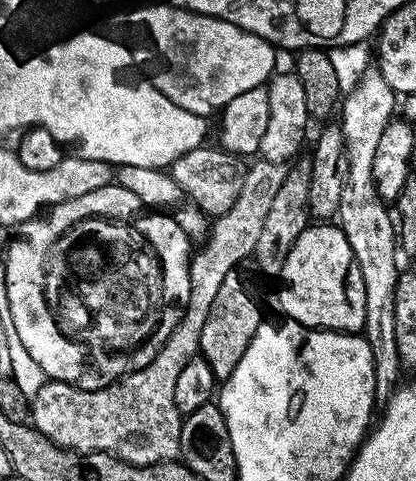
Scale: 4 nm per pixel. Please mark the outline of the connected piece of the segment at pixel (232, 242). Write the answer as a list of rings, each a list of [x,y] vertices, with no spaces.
[[[254,160],[249,162],[251,165],[243,172],[240,193],[236,195],[232,207],[228,207],[224,215],[213,218],[204,240],[191,256],[188,307],[180,323],[176,323],[176,331],[172,331],[160,351],[156,351],[156,357],[143,369],[126,373],[112,384],[99,389],[78,389],[75,385],[63,381],[47,379],[40,391],[36,391],[30,402],[29,420],[53,445],[59,445],[62,449],[73,449],[79,455],[110,453],[119,461],[127,461],[133,465],[155,465],[157,461],[173,461],[178,457],[183,414],[178,412],[174,402],[176,378],[180,375],[184,363],[188,363],[188,359],[199,356],[200,331],[204,331],[204,319],[208,319],[208,311],[220,292],[220,283],[224,283],[224,275],[228,275],[228,271],[239,268],[243,264],[242,260],[245,257],[247,260],[253,254],[256,239],[260,239],[260,230],[264,228],[264,215],[268,215],[268,207],[272,207],[272,199],[276,191],[280,191],[280,183],[286,178],[285,164]]]

